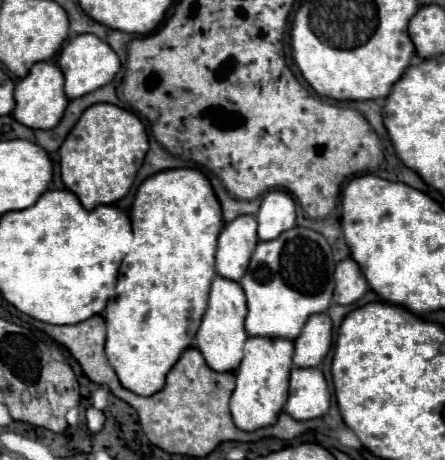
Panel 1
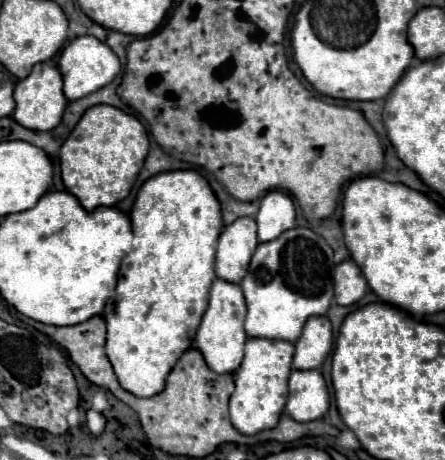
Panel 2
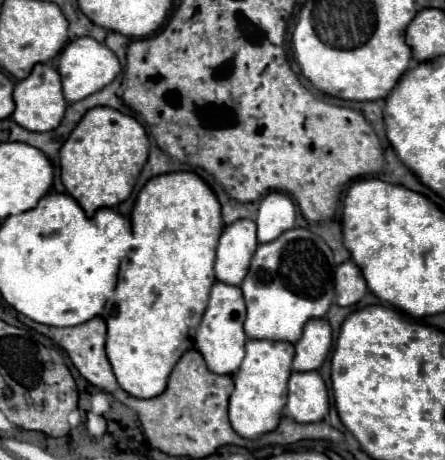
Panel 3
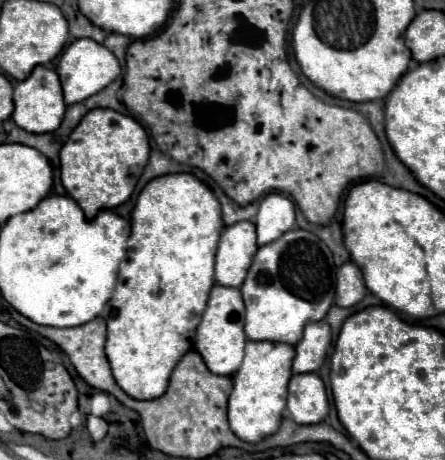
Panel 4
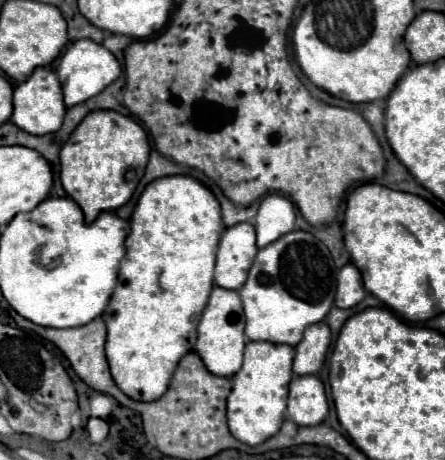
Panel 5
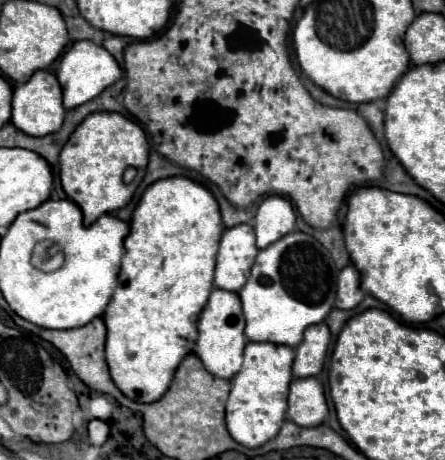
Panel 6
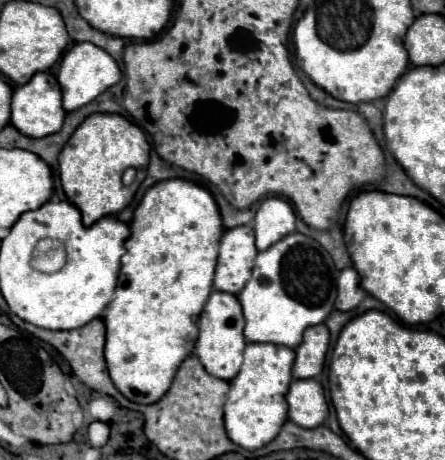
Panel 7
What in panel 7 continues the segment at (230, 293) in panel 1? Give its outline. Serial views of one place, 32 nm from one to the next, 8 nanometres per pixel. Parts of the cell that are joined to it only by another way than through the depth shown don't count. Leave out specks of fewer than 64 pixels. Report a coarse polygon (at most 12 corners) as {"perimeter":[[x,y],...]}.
{"perimeter":[[214,290],[200,314],[198,360],[232,380],[246,338],[238,298]]}

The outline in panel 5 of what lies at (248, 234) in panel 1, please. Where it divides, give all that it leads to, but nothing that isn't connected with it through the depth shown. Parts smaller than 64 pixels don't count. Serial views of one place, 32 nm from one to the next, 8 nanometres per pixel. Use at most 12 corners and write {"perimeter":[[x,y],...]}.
{"perimeter":[[250,222],[226,228],[216,286],[242,288],[256,252]]}

